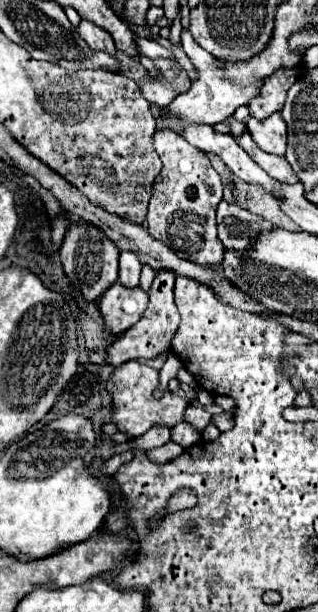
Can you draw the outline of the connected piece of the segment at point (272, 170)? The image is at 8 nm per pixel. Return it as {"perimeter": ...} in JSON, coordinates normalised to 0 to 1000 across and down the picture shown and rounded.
{"perimeter":[[[770,214],[770,217],[745,227],[745,234],[783,250],[783,257],[789,257],[808,270],[814,270],[821,276],[833,276],[833,279],[846,283],[846,289],[858,289],[865,296],[909,299],[909,302],[921,302],[921,299],[940,296],[934,286],[921,283],[921,276],[909,273],[903,260],[896,260],[896,257],[871,257],[871,253],[846,253],[846,250],[833,250],[833,247],[821,247],[821,243],[808,240],[808,234],[783,224],[783,214]]]}

